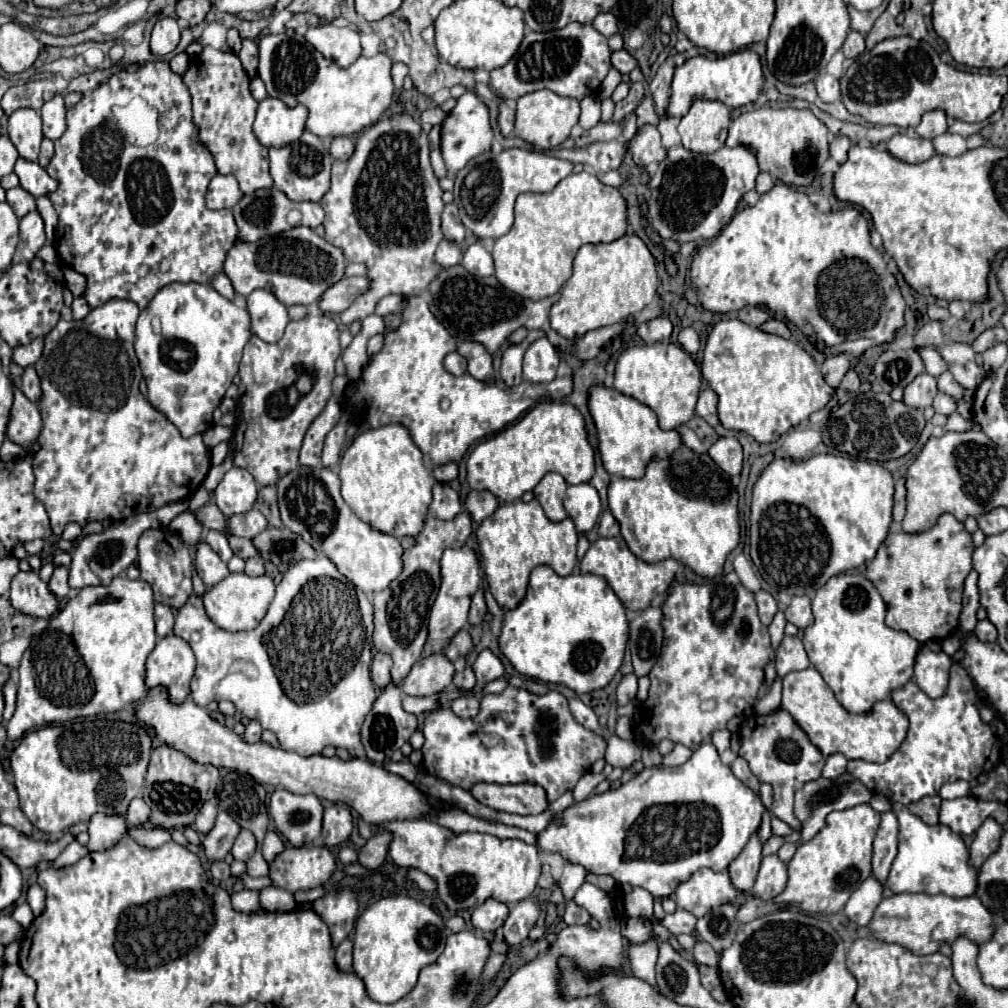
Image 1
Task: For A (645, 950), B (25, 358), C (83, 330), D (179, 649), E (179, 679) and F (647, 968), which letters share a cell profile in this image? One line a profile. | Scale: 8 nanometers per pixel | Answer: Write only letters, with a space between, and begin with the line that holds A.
A F
B
C
D E

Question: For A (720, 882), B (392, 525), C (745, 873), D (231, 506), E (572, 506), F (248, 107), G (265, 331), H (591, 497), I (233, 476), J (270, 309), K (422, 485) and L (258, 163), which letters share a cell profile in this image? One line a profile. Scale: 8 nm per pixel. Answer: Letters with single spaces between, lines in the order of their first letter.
A
B K
C
D I
E H
F L
G J

